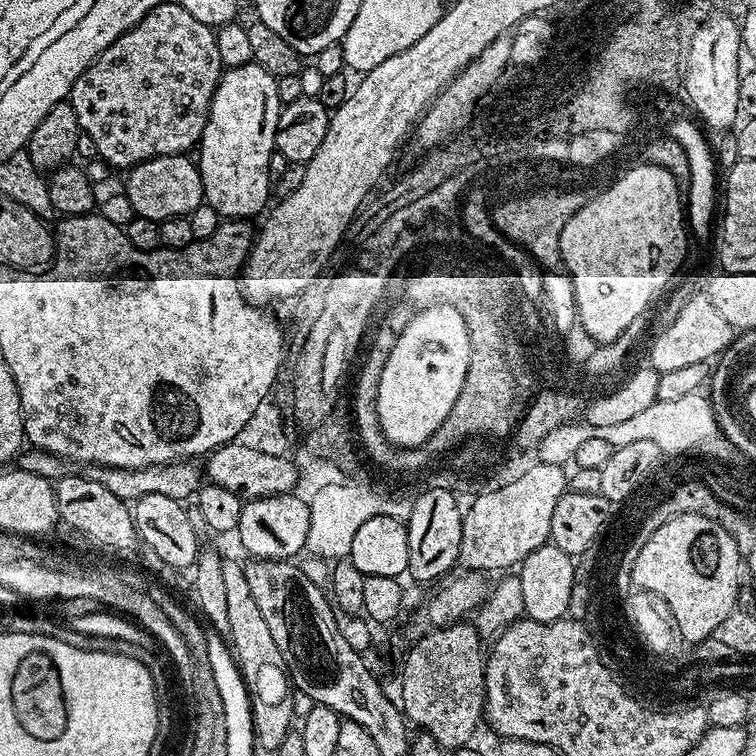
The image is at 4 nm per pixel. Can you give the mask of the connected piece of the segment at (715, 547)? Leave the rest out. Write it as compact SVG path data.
M681 513L670 518L658 530L654 530L649 542L638 550L638 558L634 558L632 582L637 589L653 591L664 598L681 631L681 638L689 645L698 643L708 636L719 633L724 619L731 617L737 611L736 591L740 588L740 570L742 574L742 559L739 548L731 534L723 528L721 521L711 521L701 514Z

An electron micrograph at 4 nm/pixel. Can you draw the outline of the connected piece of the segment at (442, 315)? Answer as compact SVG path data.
M437 303L411 317L410 324L404 328L404 333L394 340L390 351L388 365L382 373L380 386L380 425L384 431L385 441L389 445L401 449L419 448L434 435L446 422L447 412L458 398L462 382L466 382L466 370L472 361L468 357L468 321L462 313L450 305Z

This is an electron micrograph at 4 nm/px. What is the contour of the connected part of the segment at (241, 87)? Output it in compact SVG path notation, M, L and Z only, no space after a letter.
M253 62L227 69L214 90L204 133L198 143L198 167L204 187L204 199L207 204L214 206L214 210L222 218L247 221L252 218L248 216L259 217L269 207L270 181L267 167L271 152L276 150L276 127L282 109L276 81L277 77L270 75L261 64Z

